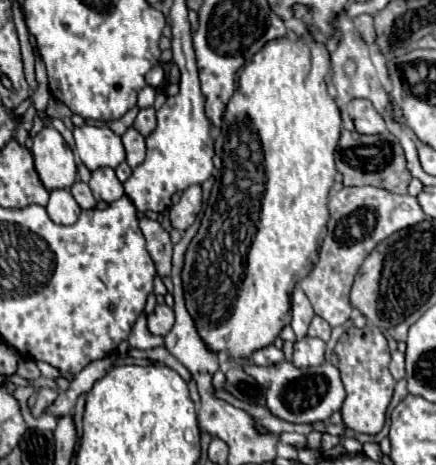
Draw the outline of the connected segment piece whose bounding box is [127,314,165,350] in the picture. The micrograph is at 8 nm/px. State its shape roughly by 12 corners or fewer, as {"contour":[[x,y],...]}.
{"contour":[[141,314],[129,334],[129,346],[151,350],[163,346],[161,336],[147,330]]}

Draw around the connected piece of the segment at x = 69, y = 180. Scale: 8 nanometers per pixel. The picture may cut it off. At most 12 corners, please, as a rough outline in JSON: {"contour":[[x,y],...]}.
{"contour":[[55,128],[33,138],[35,170],[47,190],[69,188],[77,168]]}

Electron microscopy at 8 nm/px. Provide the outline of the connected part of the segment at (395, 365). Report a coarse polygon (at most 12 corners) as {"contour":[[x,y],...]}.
{"contour":[[405,354],[391,356],[391,374],[395,380],[405,378]]}

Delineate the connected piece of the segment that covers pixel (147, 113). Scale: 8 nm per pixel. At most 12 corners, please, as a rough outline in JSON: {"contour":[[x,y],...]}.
{"contour":[[139,110],[133,128],[141,136],[155,130],[155,110]]}

